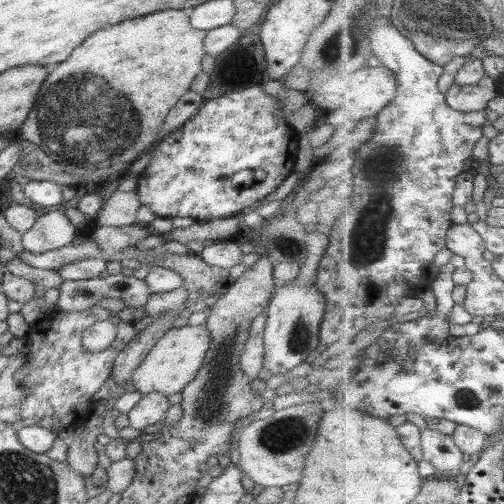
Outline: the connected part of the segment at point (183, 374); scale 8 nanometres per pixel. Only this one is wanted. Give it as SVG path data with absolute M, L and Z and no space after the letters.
M204 325L172 328L158 340L142 360L140 366L134 369L133 385L142 395L150 392L161 392L165 395L182 392L182 389L196 376L204 355L210 347L211 337Z

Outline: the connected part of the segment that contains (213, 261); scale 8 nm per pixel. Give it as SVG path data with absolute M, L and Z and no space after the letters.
M237 239L221 240L214 242L211 246L206 246L198 257L211 268L219 267L226 272L233 266L243 263L241 247L241 241Z

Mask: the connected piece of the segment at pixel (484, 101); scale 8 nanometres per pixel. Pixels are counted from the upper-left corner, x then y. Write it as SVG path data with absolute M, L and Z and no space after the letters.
M490 75L474 86L452 84L446 92L448 105L462 112L486 111L490 101L500 96L500 82Z

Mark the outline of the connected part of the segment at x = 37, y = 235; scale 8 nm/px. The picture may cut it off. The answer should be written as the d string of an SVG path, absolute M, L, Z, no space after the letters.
M41 210L36 223L22 237L24 251L41 254L74 242L76 228L62 210Z

